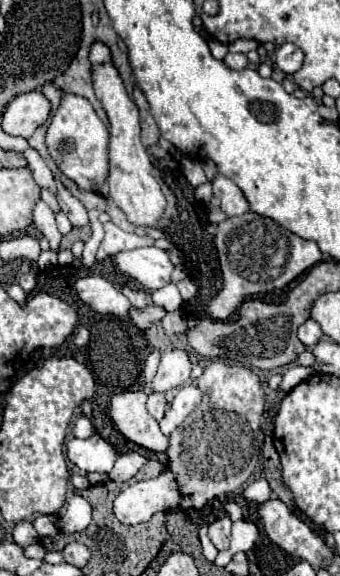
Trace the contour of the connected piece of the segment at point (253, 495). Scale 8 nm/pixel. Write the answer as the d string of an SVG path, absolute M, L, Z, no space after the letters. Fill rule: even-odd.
M257 478L255 482L251 482L243 492L241 496L249 502L257 502L257 504L263 504L271 498L271 488L269 488L269 482L265 478Z

